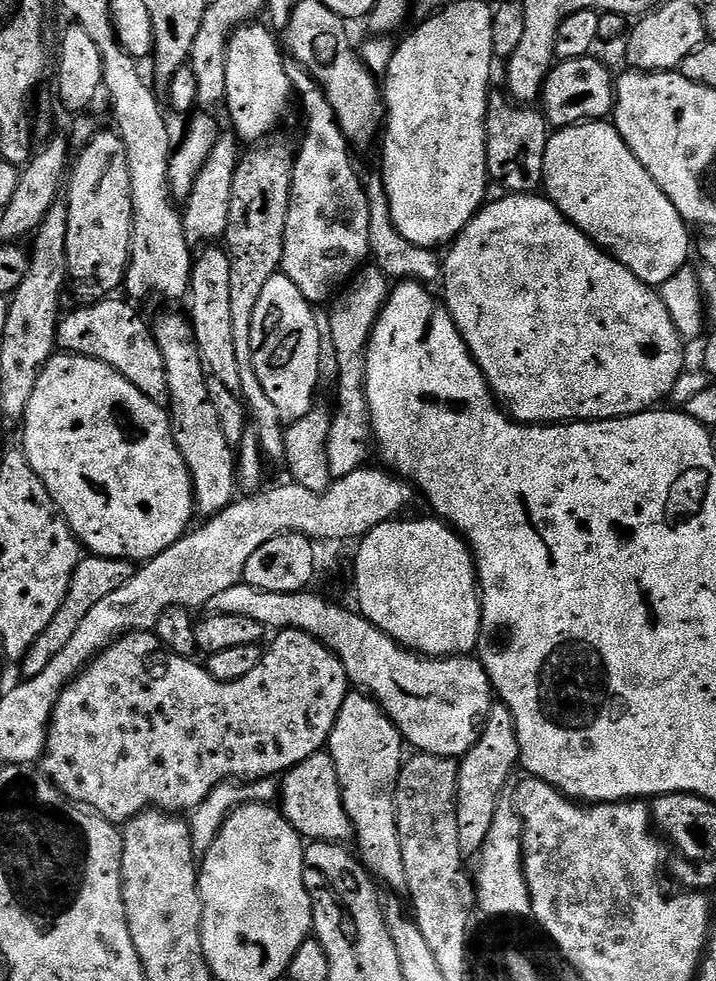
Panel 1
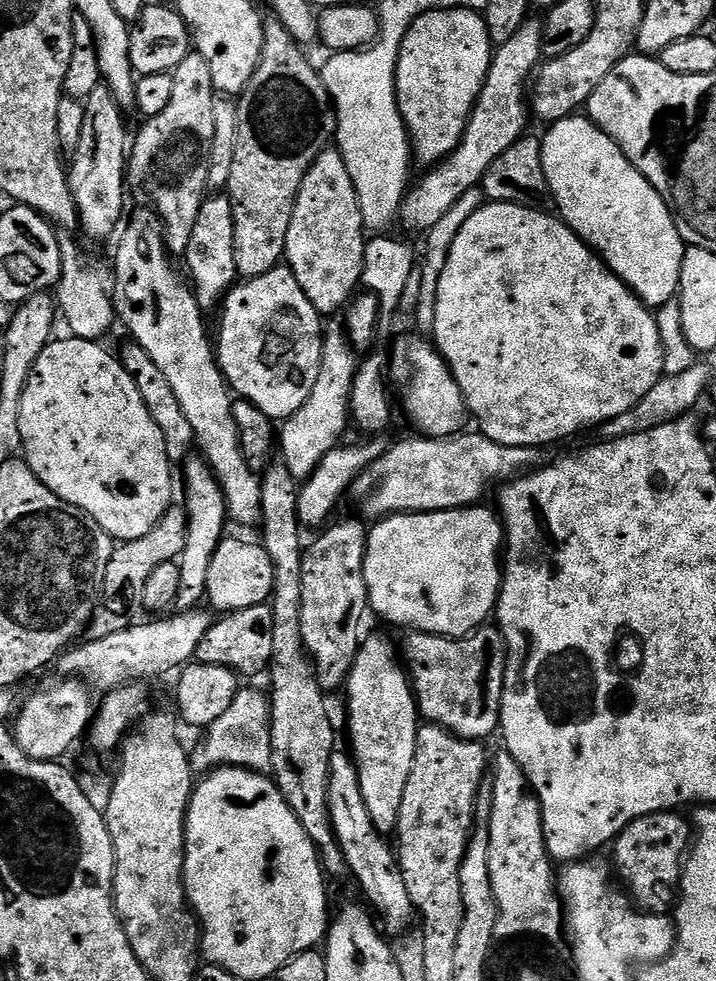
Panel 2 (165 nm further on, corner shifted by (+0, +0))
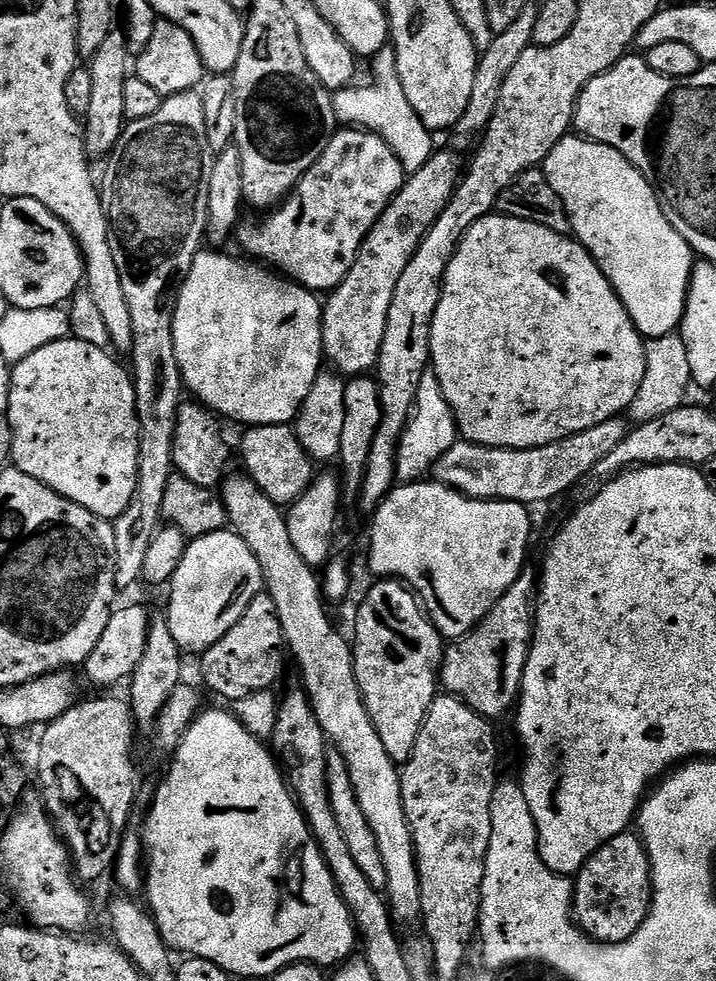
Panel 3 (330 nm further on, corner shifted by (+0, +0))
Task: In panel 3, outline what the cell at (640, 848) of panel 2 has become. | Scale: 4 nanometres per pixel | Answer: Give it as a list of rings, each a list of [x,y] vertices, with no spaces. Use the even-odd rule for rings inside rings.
[[[629,830],[610,838],[575,873],[576,888],[571,889],[574,919],[580,929],[601,944],[621,944],[626,942],[642,926],[652,906],[652,877],[648,863],[648,850],[635,831]]]

